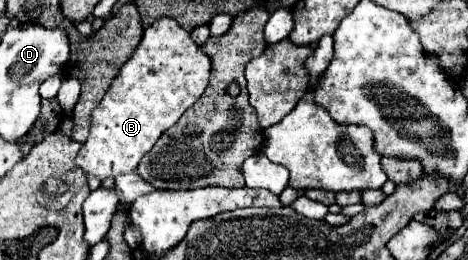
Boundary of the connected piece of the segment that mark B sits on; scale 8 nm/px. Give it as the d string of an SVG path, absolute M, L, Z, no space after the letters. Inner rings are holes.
M160 17L146 31L130 61L120 69L102 103L92 113L92 127L76 165L100 181L134 173L156 139L204 93L210 77L210 59L174 19Z

